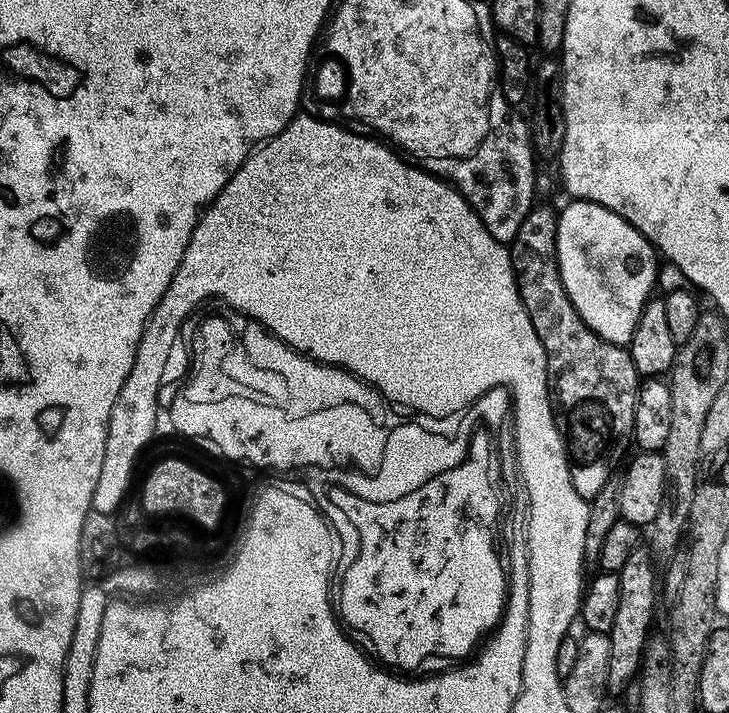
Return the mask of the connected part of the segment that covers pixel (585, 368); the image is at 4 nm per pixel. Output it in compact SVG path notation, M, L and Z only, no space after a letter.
M537 203L535 206L529 207L528 213L526 214L526 218L522 218L522 226L518 230L518 234L513 238L512 243L510 245L510 251L512 254L512 268L516 271L516 285L518 286L518 290L520 291L520 297L522 298L522 302L526 306L526 314L530 318L530 322L537 328L540 333L540 341L542 342L542 346L544 347L544 353L546 354L546 362L548 363L548 391L552 397L552 411L556 417L556 427L560 430L560 435L564 437L564 443L566 445L566 451L568 454L568 469L570 470L570 482L574 482L574 490L577 494L579 494L583 500L592 501L593 498L598 494L598 490L602 490L602 486L606 486L606 482L610 479L613 479L614 473L612 471L616 468L616 463L619 462L620 459L623 461L625 459L624 451L627 450L628 444L630 448L630 441L632 440L632 427L634 426L634 410L636 409L636 394L638 391L638 373L636 371L636 367L634 366L634 362L632 361L631 354L628 353L627 347L621 346L619 344L612 344L608 340L603 340L598 333L594 330L590 330L584 324L584 319L578 314L578 310L572 303L570 302L570 298L566 294L566 290L564 289L564 283L560 280L560 268L556 265L556 218L558 215L557 209L554 207L547 208L546 205Z

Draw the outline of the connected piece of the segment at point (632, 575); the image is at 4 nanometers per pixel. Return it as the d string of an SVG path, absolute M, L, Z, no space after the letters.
M641 550L630 554L626 566L619 572L618 615L614 618L612 631L607 633L610 642L610 670L608 671L608 692L620 692L628 683L637 679L644 659L644 646L650 639L648 627L652 624L652 610L658 600L658 568L652 565L653 557Z

